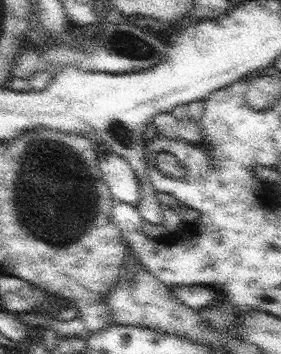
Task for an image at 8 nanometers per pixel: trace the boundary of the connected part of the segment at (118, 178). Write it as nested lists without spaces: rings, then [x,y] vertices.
[[[114,151],[98,156],[98,166],[114,200],[129,202],[134,206],[142,200],[142,183],[123,156]]]

